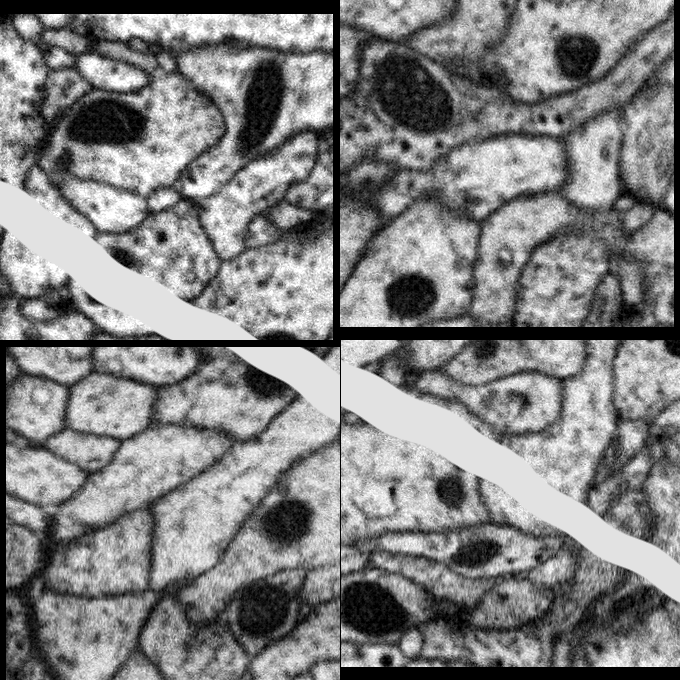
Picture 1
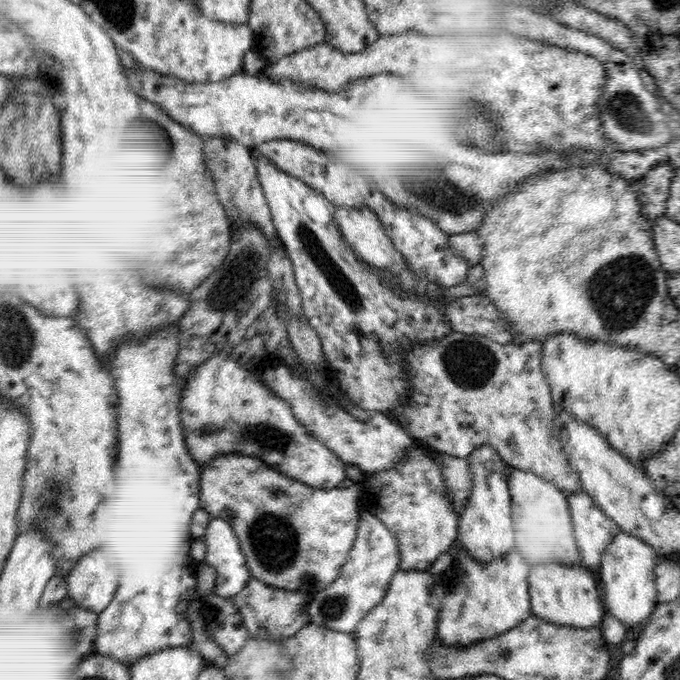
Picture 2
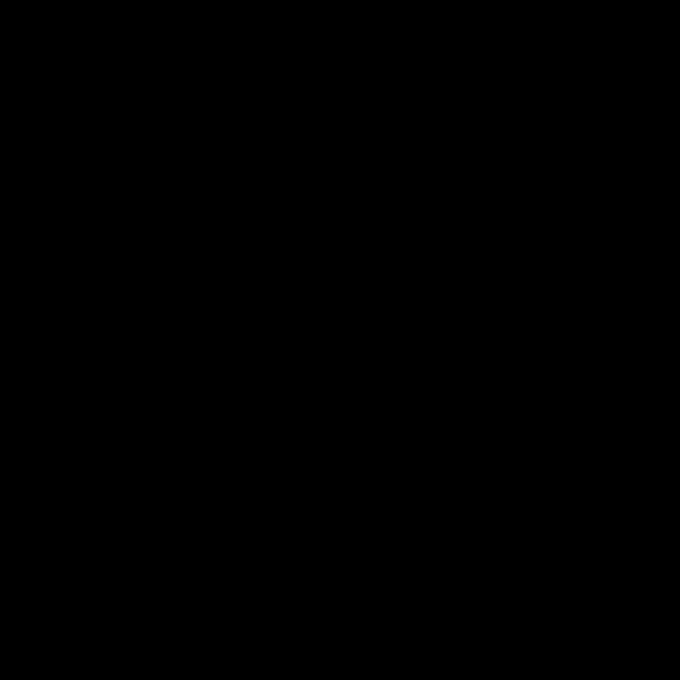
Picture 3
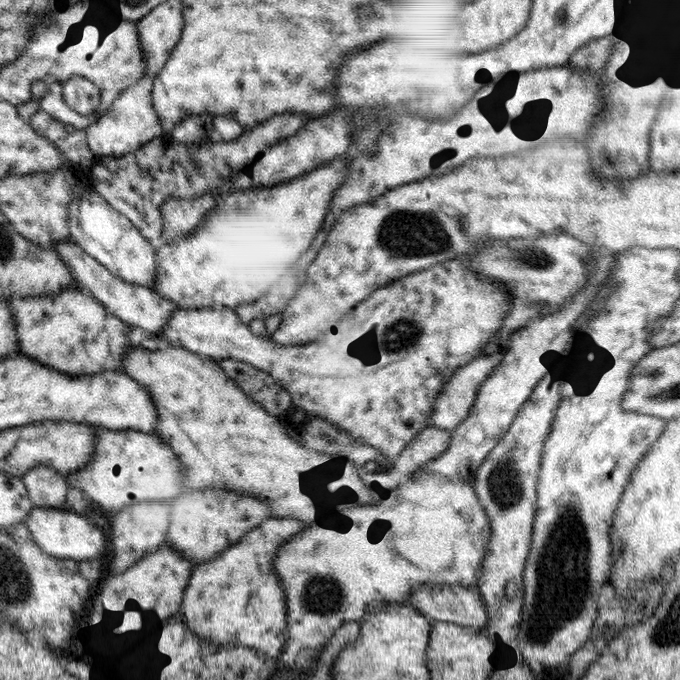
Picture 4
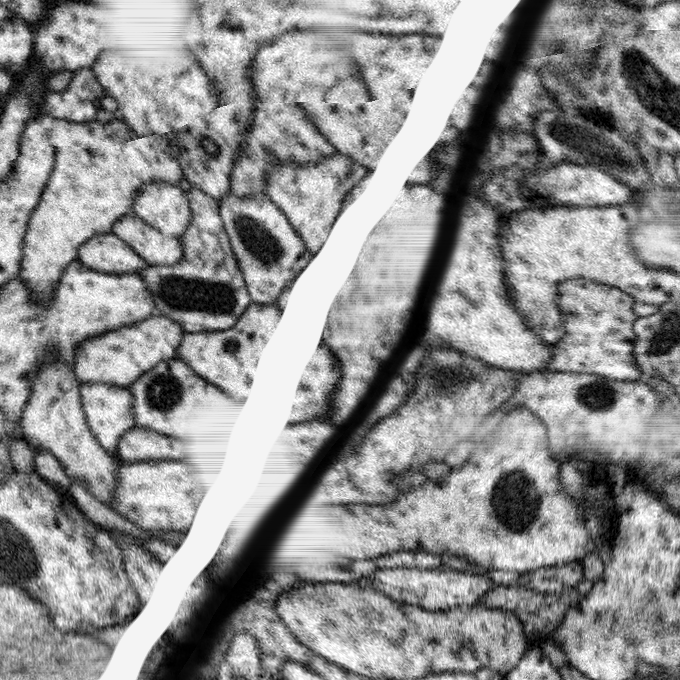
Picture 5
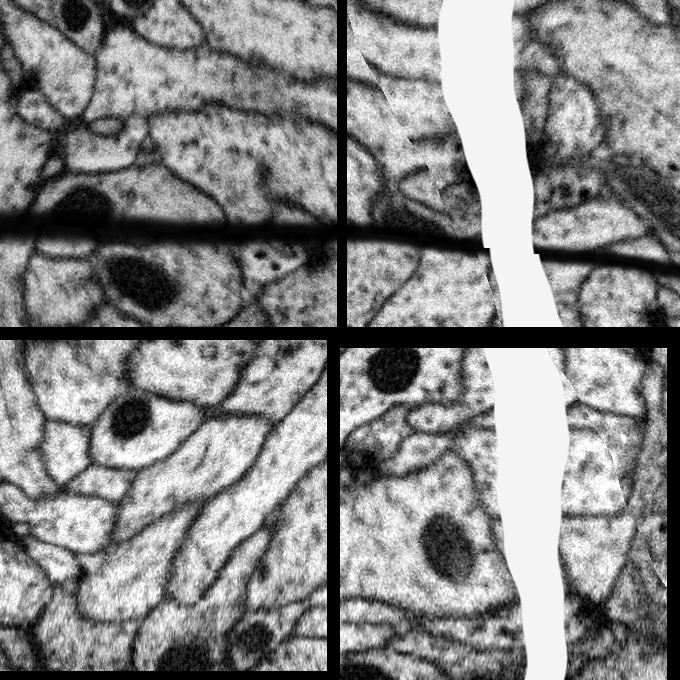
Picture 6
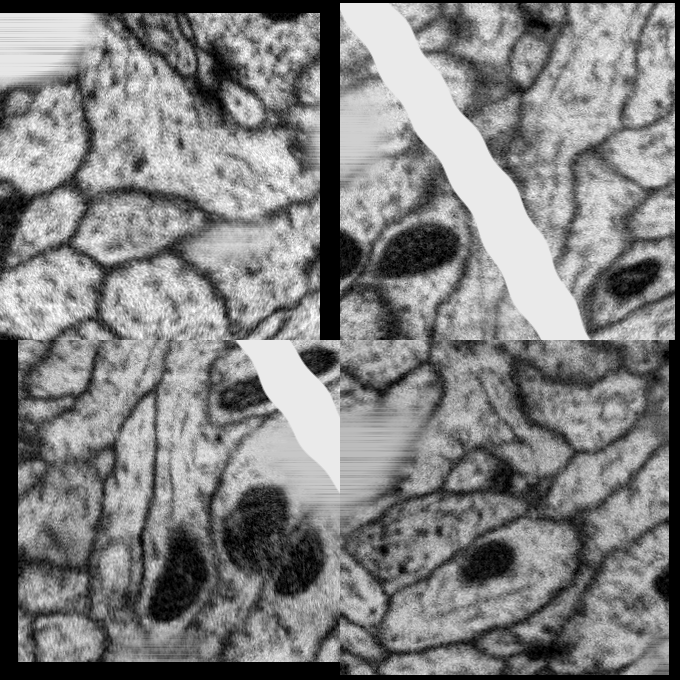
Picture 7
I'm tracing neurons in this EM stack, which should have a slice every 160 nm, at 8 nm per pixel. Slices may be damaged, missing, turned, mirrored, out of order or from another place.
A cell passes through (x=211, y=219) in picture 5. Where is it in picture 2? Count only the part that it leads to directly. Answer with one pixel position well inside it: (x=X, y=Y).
(x=410, y=498)

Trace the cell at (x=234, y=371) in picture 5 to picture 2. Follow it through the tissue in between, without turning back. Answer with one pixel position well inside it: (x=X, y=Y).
(x=488, y=531)

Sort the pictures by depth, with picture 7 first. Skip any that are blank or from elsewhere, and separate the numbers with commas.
7, 4, 2, 1, 6, 5

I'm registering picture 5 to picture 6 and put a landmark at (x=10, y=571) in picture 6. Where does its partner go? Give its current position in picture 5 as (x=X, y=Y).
(x=87, y=564)

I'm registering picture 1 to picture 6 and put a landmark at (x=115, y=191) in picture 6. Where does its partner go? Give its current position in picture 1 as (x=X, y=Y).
(x=123, y=105)

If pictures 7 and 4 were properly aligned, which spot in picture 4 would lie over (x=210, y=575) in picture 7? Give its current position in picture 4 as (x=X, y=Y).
(x=583, y=618)

